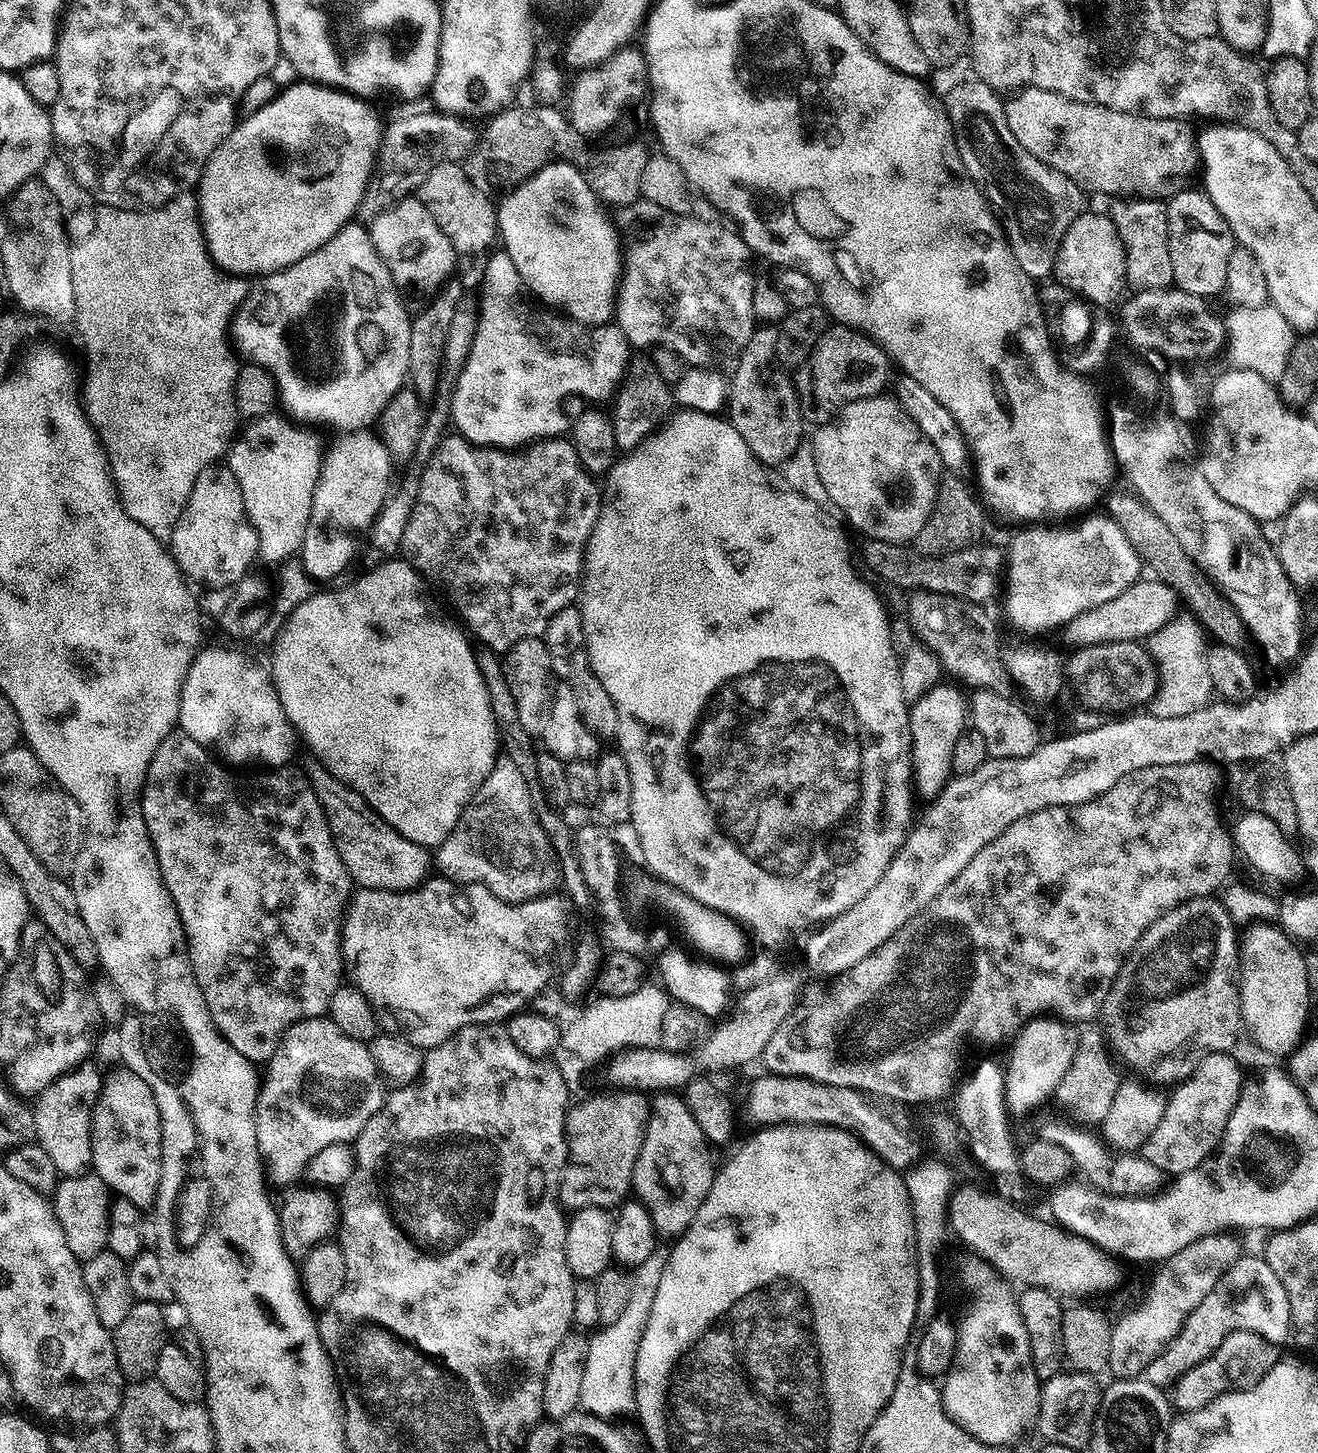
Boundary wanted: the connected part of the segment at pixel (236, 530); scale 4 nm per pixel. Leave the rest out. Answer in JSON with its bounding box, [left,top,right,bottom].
[170,462,260,588]

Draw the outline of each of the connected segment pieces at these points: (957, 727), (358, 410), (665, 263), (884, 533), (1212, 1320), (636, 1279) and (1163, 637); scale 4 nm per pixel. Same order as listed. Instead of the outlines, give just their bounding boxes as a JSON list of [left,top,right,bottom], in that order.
[[908,682,970,798],[230,222,412,428],[614,198,758,368],[810,394,942,545],[1142,1254,1291,1389],[580,1250,668,1418],[1145,616,1213,718]]

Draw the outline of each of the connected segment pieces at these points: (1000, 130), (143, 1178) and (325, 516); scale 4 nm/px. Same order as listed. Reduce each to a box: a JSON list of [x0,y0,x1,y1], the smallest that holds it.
[[943,78,1085,282],[91,1066,162,1210],[298,432,393,581]]

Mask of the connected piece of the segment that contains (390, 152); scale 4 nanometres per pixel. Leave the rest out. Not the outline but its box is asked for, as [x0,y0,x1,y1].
[359,110,478,222]

